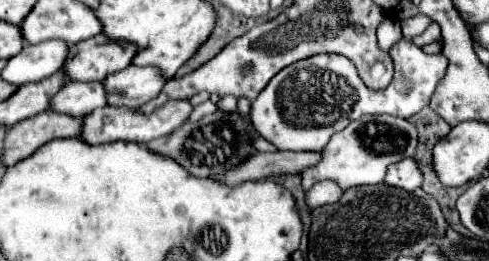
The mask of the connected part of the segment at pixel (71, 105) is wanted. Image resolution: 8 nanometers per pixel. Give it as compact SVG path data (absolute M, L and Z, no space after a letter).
M67 81L49 103L49 111L63 113L71 117L85 117L93 109L105 107L105 89L101 81L81 83L81 81Z

